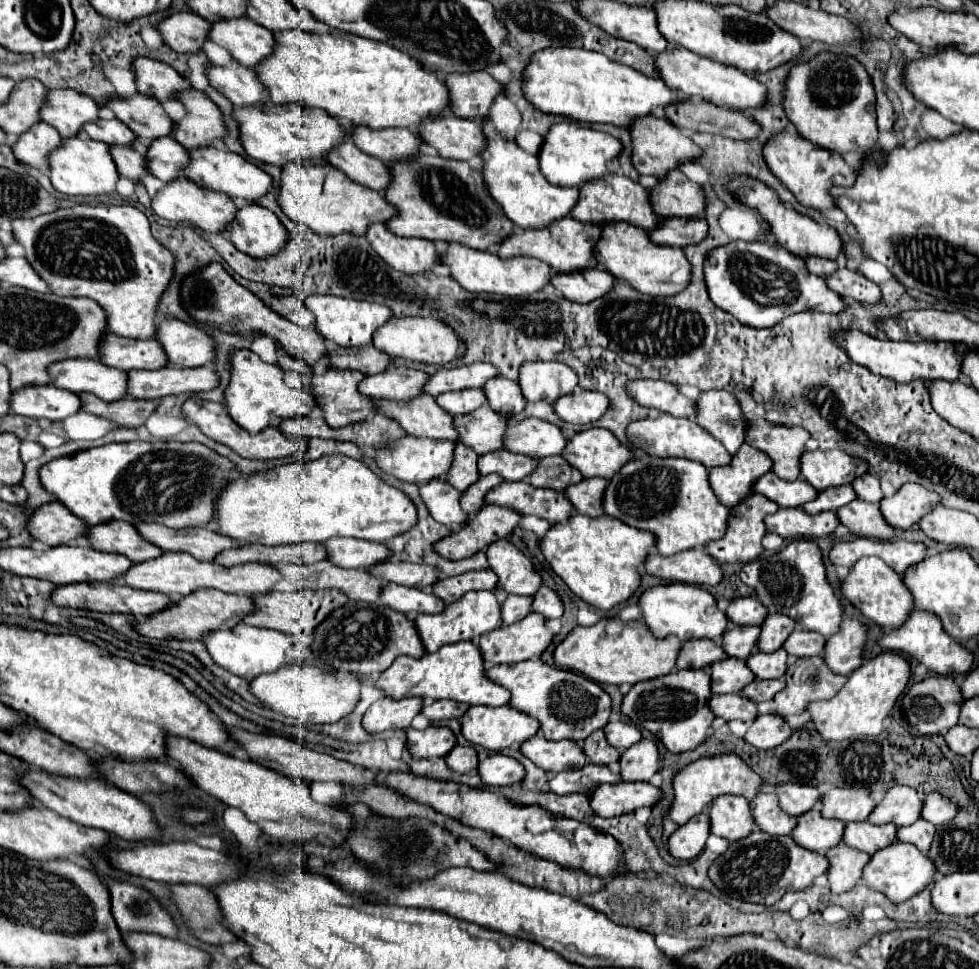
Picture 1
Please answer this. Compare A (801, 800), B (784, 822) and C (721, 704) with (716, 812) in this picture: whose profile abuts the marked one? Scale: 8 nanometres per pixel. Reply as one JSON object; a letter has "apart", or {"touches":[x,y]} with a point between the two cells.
{"A":"apart","B":{"touches":[752,815]},"C":"apart"}

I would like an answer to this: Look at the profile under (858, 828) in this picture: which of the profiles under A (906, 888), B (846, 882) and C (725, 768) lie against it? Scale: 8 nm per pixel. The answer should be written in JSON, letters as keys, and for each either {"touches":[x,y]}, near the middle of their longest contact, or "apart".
{"A":{"touches":[883,847]},"B":{"touches":[856,848]},"C":"apart"}

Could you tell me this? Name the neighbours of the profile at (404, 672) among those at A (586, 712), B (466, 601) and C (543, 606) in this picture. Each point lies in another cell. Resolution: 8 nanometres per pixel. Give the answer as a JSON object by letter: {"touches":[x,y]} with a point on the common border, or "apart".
{"A":{"touches":[498,684]},"B":{"touches":[450,643]},"C":"apart"}

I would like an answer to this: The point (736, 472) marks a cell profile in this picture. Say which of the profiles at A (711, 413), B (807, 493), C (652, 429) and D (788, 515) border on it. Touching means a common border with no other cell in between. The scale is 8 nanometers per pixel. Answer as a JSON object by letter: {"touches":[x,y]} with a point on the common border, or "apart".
{"A":{"touches":[737,449]},"B":{"touches":[757,479]},"C":{"touches":[722,464]},"D":"apart"}

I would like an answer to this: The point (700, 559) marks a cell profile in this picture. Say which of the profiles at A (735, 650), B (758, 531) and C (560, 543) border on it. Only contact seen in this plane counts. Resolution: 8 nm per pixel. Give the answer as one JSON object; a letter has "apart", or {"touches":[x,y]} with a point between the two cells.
{"A":"apart","B":{"touches":[711,556]},"C":{"touches":[643,561]}}

